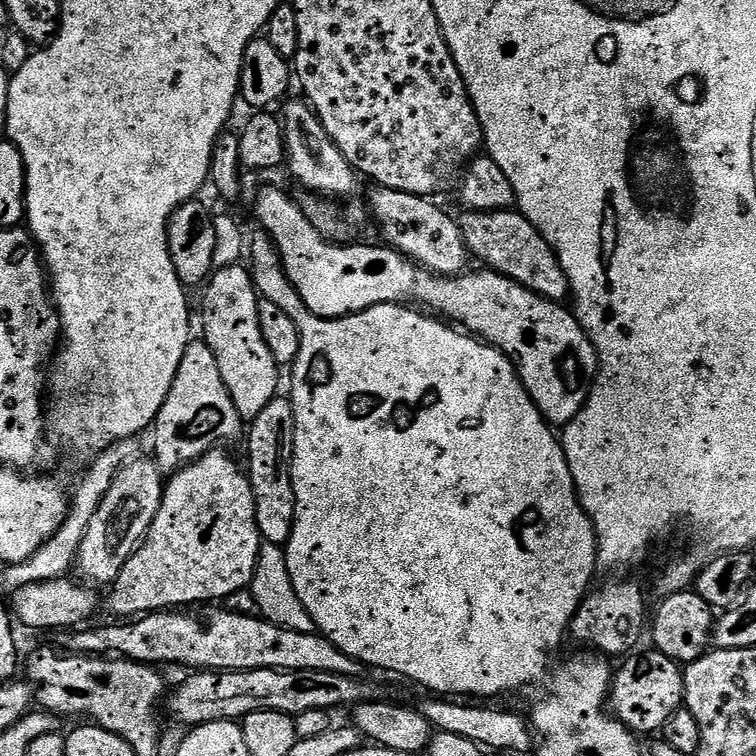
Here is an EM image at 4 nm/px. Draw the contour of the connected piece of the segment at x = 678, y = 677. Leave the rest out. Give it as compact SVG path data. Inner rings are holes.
M655 650L639 652L629 655L623 661L625 664L615 669L610 693L610 711L631 732L659 733L670 718L670 714L677 712L683 705L684 674L681 665L666 658L666 654Z

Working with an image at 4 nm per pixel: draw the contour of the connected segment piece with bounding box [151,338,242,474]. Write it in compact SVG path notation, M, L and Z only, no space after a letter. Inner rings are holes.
M193 339L186 346L186 354L182 354L182 362L178 362L178 374L174 374L174 386L170 386L170 394L166 394L166 402L156 415L154 431L151 433L152 444L156 447L154 453L156 464L165 474L179 472L212 449L221 447L225 443L223 440L234 439L239 432L241 435L242 421L234 406L234 398L230 398L230 390L226 390L226 382L222 382L218 362L214 359L214 350L210 350L210 346L204 343L203 339Z

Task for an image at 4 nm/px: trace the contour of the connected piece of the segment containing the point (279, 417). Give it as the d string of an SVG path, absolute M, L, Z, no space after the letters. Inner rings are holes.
M277 398L270 402L270 406L266 406L266 410L262 410L262 414L258 414L258 418L254 418L246 428L246 436L248 432L248 464L246 460L246 471L248 473L248 481L252 483L254 490L254 502L256 503L256 521L258 522L258 530L260 531L260 539L265 544L287 545L292 527L296 521L296 499L294 498L294 486L292 485L292 447L294 446L294 410L292 409L291 399Z

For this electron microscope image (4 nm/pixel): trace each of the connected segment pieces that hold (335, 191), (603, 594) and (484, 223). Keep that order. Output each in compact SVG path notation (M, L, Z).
M300 98L291 100L283 105L285 108L282 111L286 168L292 171L293 178L309 193L323 194L329 198L350 195L356 188L356 180L358 181L356 169L342 154L342 150L334 146L330 134L322 126L311 104Z
M616 580L597 592L589 591L586 598L580 601L580 606L572 617L570 636L571 639L573 636L576 640L585 640L589 649L605 657L623 657L637 647L635 644L639 642L643 628L645 631L646 616L644 620L644 596L640 593L639 586L632 580Z
M501 210L499 212L465 211L458 223L469 253L481 260L481 265L491 271L502 274L526 290L536 292L548 300L564 302L569 299L568 279L546 238L518 210Z

